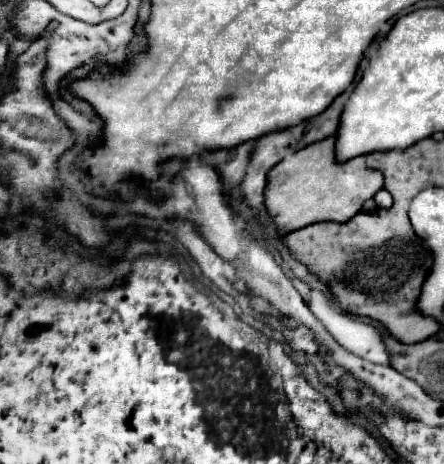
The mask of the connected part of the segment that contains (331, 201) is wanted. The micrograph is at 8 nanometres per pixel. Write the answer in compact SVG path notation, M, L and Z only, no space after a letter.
M326 137L292 153L268 173L266 207L282 235L320 221L344 223L360 213L362 203L384 187L384 175L366 165L366 155L340 163L334 155L336 137Z

